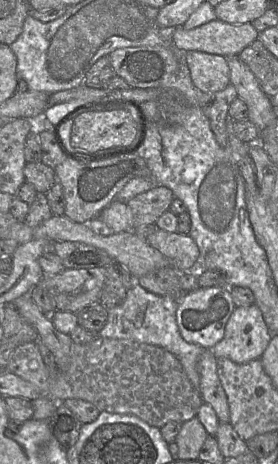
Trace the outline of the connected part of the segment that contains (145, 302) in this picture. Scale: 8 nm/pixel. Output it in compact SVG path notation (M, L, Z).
M135 283L127 291L126 298L121 304L108 309L106 324L98 333L98 337L131 340L169 351L181 362L194 389L199 391L200 375L197 363L205 348L186 342L180 335L176 322L178 304L179 300L175 297L156 295Z

